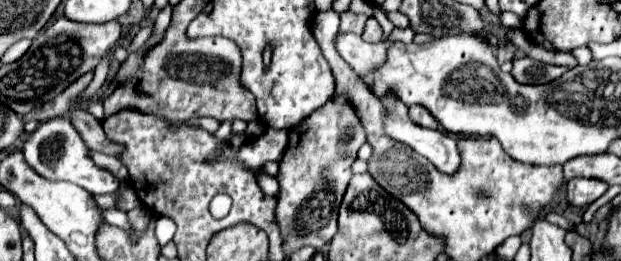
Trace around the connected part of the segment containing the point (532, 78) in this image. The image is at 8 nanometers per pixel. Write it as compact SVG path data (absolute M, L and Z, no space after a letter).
M516 57L514 59L514 69L512 77L518 83L528 83L528 85L540 85L540 83L550 83L556 77L560 77L568 67L554 67L546 65L528 57Z

